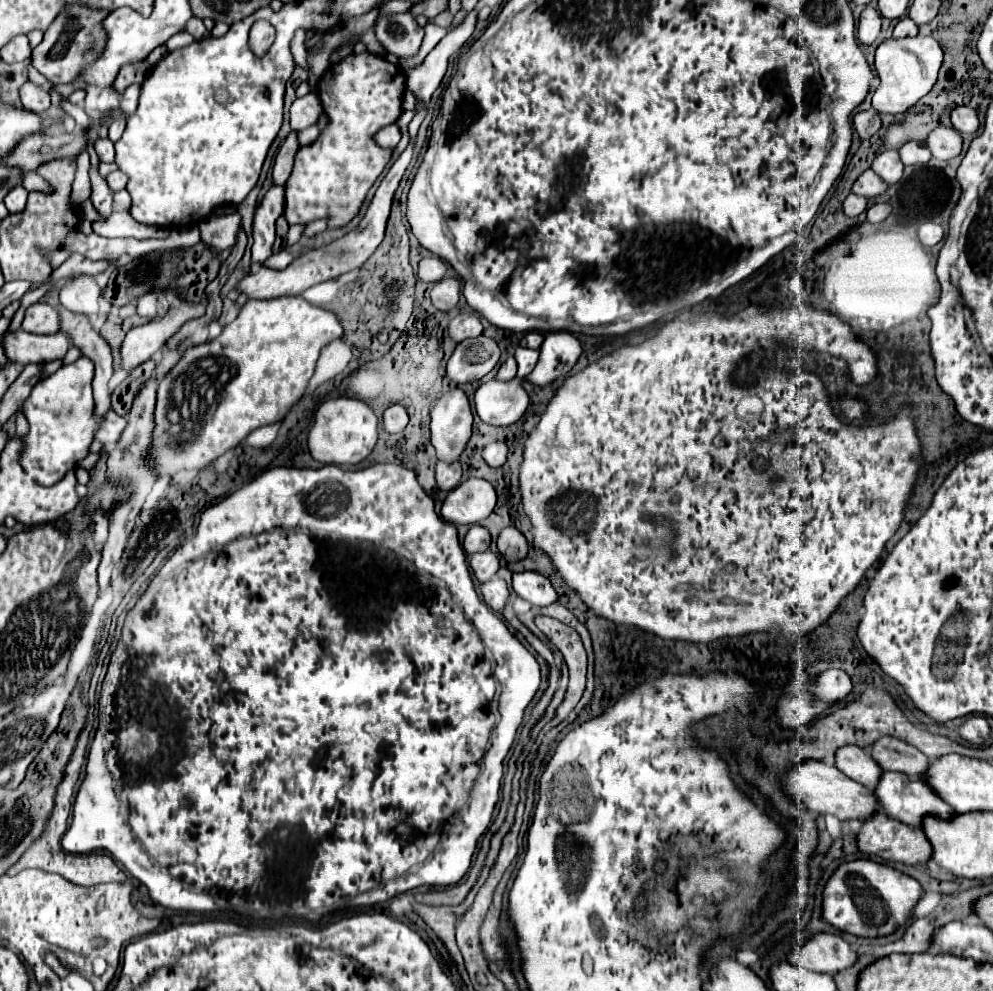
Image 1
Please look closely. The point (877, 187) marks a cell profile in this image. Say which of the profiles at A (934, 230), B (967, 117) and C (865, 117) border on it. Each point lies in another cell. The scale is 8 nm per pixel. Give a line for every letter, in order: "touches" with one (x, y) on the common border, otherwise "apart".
A: apart
B: apart
C: apart

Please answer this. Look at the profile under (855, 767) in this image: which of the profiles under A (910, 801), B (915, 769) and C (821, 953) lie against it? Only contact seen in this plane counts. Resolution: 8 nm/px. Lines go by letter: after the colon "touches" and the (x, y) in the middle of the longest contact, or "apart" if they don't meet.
A: touches (877, 780)
B: touches (872, 759)
C: apart

